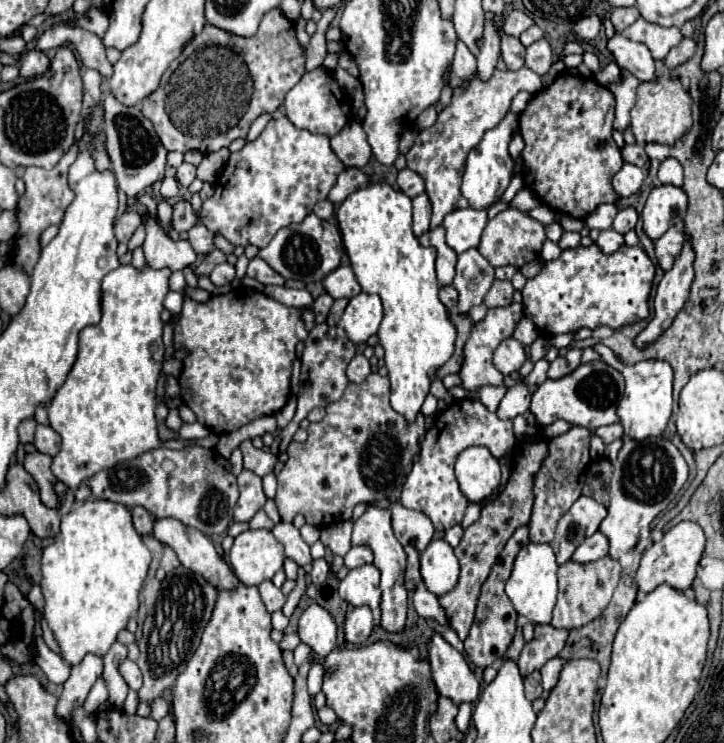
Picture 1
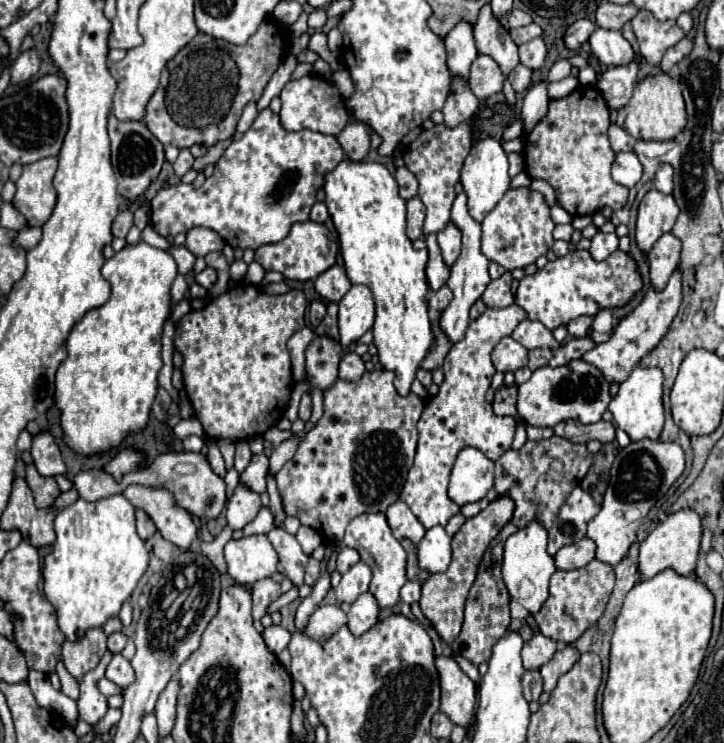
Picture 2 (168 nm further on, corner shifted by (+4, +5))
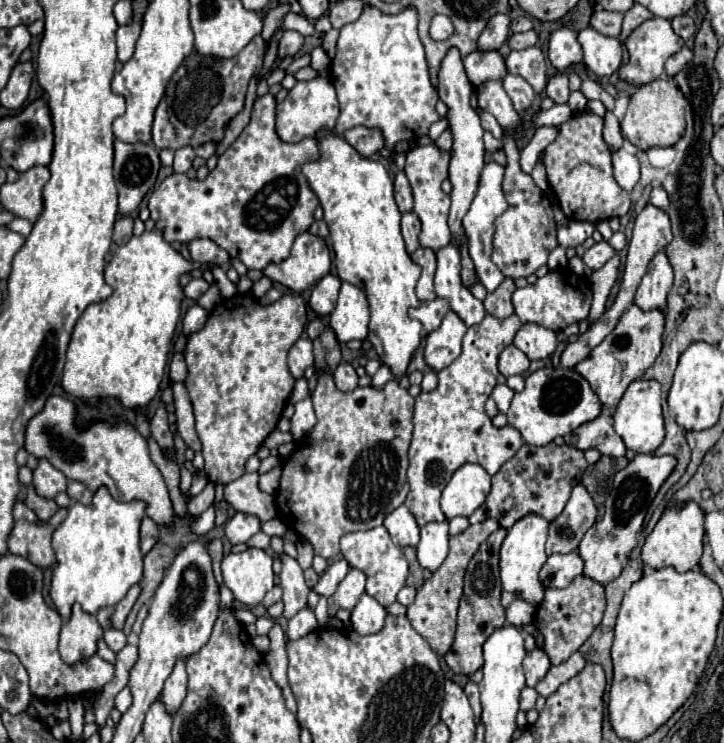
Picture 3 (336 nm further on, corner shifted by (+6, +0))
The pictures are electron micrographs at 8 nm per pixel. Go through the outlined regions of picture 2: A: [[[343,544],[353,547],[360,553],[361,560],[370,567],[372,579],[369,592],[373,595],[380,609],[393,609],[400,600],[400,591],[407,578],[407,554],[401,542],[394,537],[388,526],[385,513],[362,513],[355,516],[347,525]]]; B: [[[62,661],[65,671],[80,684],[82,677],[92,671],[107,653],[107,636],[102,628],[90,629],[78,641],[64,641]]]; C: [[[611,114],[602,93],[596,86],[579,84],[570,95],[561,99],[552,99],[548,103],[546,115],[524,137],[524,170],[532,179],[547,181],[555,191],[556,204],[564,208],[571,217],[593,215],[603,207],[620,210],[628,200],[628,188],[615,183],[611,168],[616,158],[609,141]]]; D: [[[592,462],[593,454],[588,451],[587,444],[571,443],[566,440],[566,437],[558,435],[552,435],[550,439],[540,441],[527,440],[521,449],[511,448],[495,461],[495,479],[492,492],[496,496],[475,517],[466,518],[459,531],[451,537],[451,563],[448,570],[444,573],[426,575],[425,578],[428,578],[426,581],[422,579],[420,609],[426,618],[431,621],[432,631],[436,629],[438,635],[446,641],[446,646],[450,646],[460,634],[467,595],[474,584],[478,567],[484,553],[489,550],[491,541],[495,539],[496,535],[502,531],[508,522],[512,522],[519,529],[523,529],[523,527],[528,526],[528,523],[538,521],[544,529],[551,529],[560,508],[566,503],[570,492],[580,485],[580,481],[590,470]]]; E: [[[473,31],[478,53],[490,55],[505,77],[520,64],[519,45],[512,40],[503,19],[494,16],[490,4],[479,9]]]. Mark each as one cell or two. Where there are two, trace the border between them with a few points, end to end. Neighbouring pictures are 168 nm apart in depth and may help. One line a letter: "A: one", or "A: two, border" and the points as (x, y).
A: one
B: one
C: one
D: two, border (496, 496), (507, 495), (513, 501), (514, 508), (511, 521)
E: one

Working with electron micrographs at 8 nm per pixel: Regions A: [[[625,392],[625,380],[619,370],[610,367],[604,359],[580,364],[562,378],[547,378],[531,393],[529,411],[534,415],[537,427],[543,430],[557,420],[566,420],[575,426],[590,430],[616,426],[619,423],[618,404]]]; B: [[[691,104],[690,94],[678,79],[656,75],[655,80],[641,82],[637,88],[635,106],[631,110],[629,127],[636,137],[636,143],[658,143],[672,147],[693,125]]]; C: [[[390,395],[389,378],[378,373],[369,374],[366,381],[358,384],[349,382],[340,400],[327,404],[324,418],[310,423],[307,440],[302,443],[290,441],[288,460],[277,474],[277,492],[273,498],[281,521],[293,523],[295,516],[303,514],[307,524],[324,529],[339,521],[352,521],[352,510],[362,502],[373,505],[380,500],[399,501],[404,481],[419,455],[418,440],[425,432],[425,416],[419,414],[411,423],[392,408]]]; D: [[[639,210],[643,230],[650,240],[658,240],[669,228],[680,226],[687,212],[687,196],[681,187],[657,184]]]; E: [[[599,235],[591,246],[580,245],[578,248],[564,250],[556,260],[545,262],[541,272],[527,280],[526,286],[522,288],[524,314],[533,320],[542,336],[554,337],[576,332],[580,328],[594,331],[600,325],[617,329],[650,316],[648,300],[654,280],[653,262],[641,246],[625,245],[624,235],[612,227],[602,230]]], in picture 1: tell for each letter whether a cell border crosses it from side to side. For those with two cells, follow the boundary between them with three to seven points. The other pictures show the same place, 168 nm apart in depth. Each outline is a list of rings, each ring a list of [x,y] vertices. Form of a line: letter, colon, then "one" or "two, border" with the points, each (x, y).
A: one
B: one
C: one
D: one
E: two, border (595, 243), (605, 253), (612, 253), (624, 245)

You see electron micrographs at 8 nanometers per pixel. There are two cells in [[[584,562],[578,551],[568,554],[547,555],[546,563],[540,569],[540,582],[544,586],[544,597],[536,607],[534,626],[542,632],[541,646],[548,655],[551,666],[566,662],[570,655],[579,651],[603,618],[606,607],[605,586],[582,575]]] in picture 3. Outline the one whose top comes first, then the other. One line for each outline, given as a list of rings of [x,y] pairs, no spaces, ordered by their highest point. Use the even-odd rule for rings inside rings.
[[[578,551],[547,555],[546,563],[540,569],[540,582],[544,589],[566,588],[574,578],[582,575],[583,568],[584,562],[578,555]]]
[[[584,575],[574,578],[566,588],[545,589],[544,597],[536,607],[536,616],[533,623],[536,627],[536,632],[539,633],[540,630],[540,632],[542,632],[542,636],[544,636],[544,644],[541,640],[541,646],[544,652],[548,655],[551,666],[559,666],[563,662],[566,662],[566,660],[570,658],[570,655],[579,651],[580,646],[588,640],[588,637],[591,636],[592,632],[594,632],[596,626],[600,624],[606,604],[605,586],[597,584],[594,580],[585,578]]]

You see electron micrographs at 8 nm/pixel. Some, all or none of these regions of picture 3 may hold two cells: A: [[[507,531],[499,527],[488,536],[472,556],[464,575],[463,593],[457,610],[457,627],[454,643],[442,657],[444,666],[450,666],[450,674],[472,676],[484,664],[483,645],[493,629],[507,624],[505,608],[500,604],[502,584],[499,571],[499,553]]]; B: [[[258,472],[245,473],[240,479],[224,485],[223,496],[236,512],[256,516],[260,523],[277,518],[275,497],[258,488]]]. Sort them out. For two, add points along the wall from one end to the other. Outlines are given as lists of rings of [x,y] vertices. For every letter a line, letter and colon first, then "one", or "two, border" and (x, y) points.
A: one
B: one

